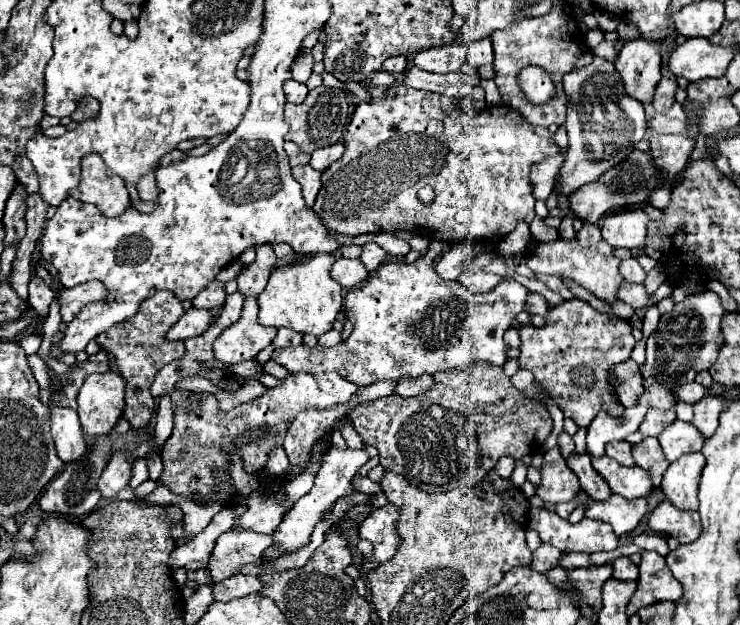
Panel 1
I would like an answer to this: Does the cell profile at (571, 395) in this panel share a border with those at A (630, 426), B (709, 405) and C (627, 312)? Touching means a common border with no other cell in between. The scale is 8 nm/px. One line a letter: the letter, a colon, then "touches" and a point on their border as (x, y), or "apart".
A: touches (603, 414)
B: apart
C: touches (621, 318)

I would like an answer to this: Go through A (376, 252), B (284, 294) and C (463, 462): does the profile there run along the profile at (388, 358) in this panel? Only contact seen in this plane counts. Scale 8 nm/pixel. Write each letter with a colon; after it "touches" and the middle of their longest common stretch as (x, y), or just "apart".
A: touches (380, 266)
B: touches (342, 299)
C: touches (469, 366)

